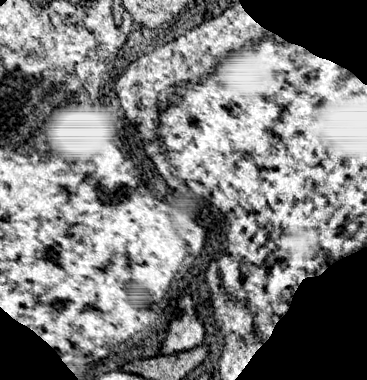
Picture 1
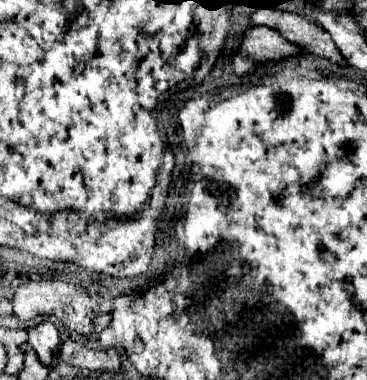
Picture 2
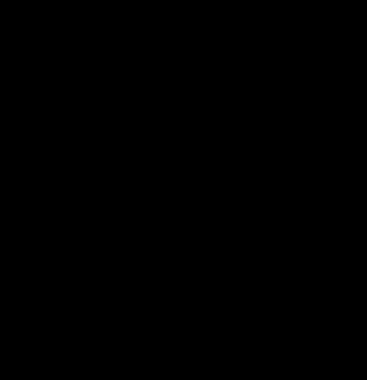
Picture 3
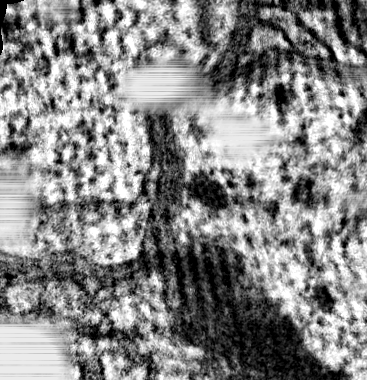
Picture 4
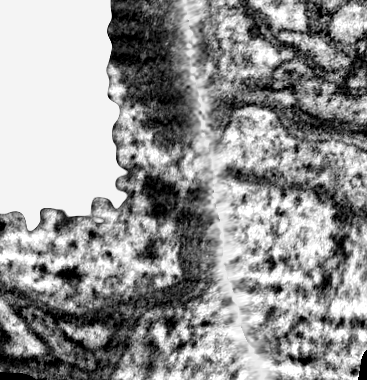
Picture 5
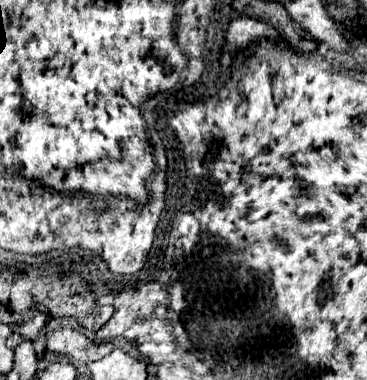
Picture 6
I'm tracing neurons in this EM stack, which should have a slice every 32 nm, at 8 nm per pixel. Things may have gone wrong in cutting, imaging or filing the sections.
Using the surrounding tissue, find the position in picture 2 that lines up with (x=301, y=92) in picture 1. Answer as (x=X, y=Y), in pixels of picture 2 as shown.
(x=22, y=142)

